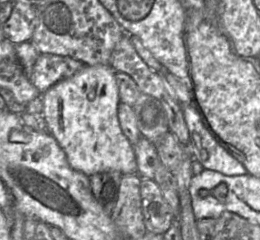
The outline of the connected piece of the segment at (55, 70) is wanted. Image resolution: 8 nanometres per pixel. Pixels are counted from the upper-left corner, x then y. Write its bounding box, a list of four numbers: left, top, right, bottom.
[30,53,85,94]

